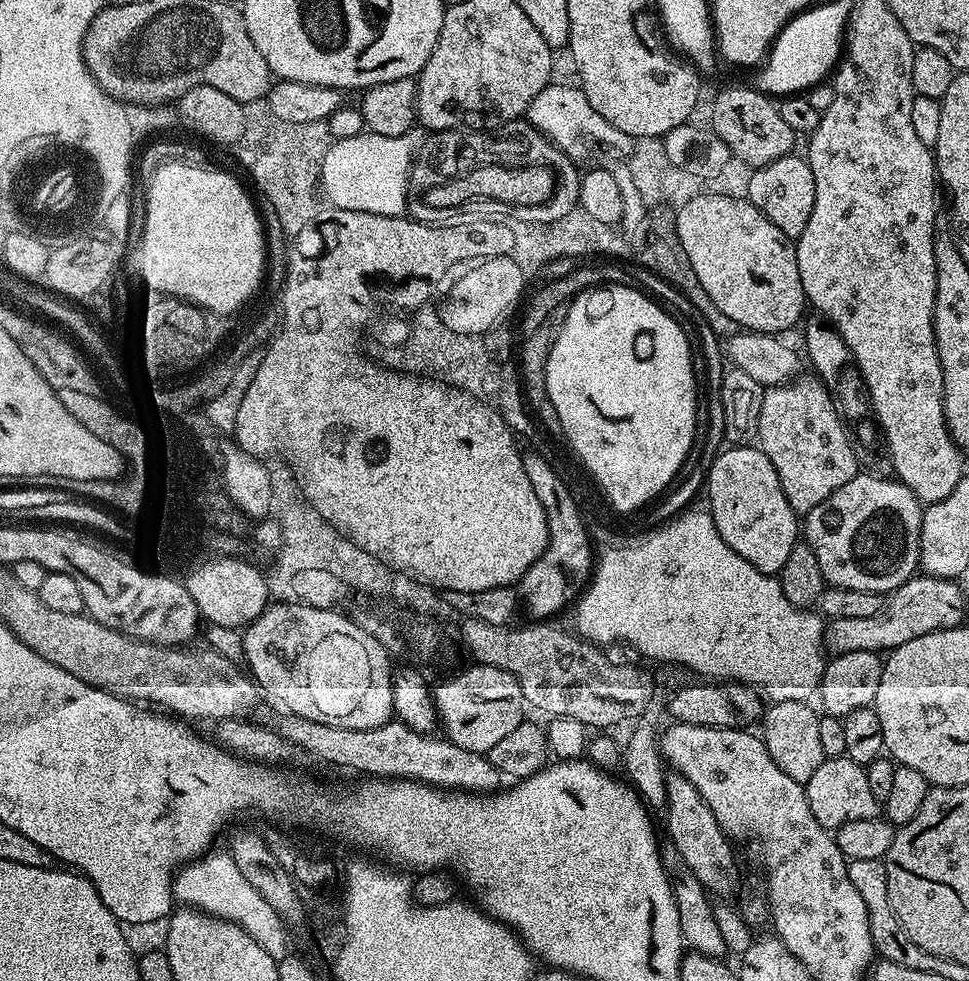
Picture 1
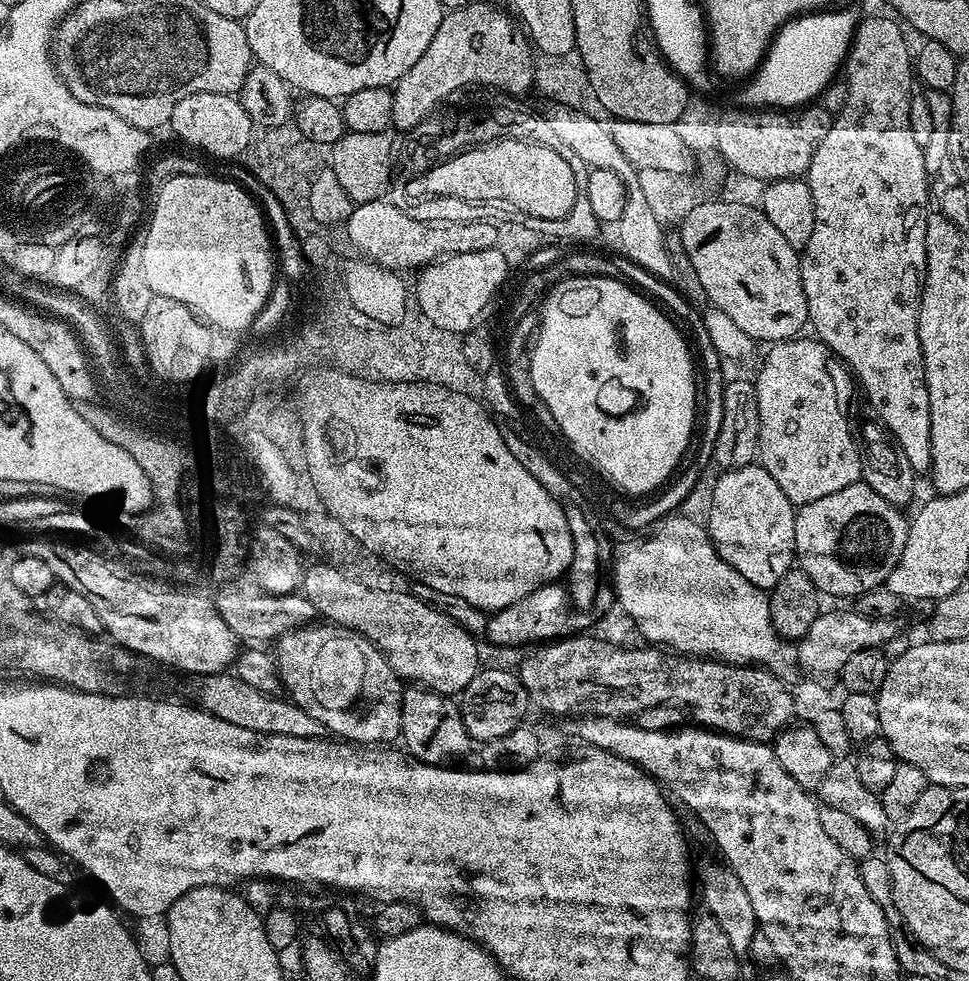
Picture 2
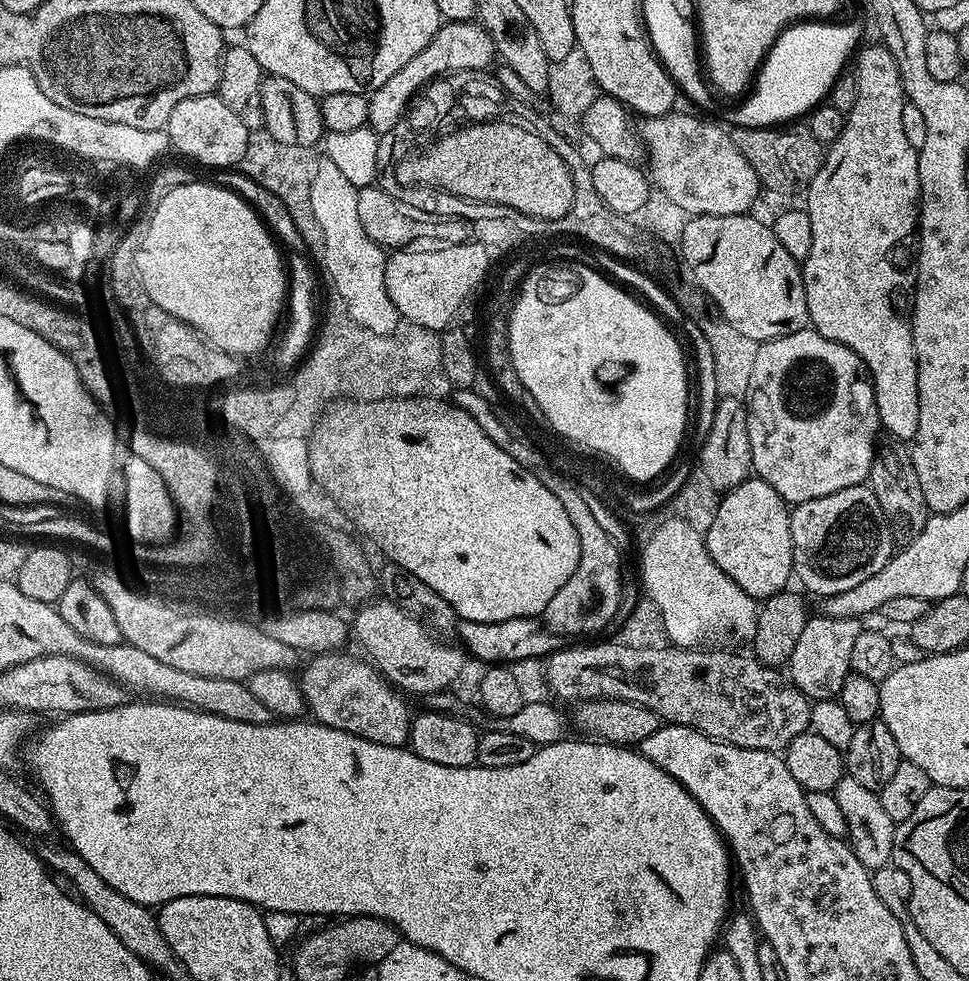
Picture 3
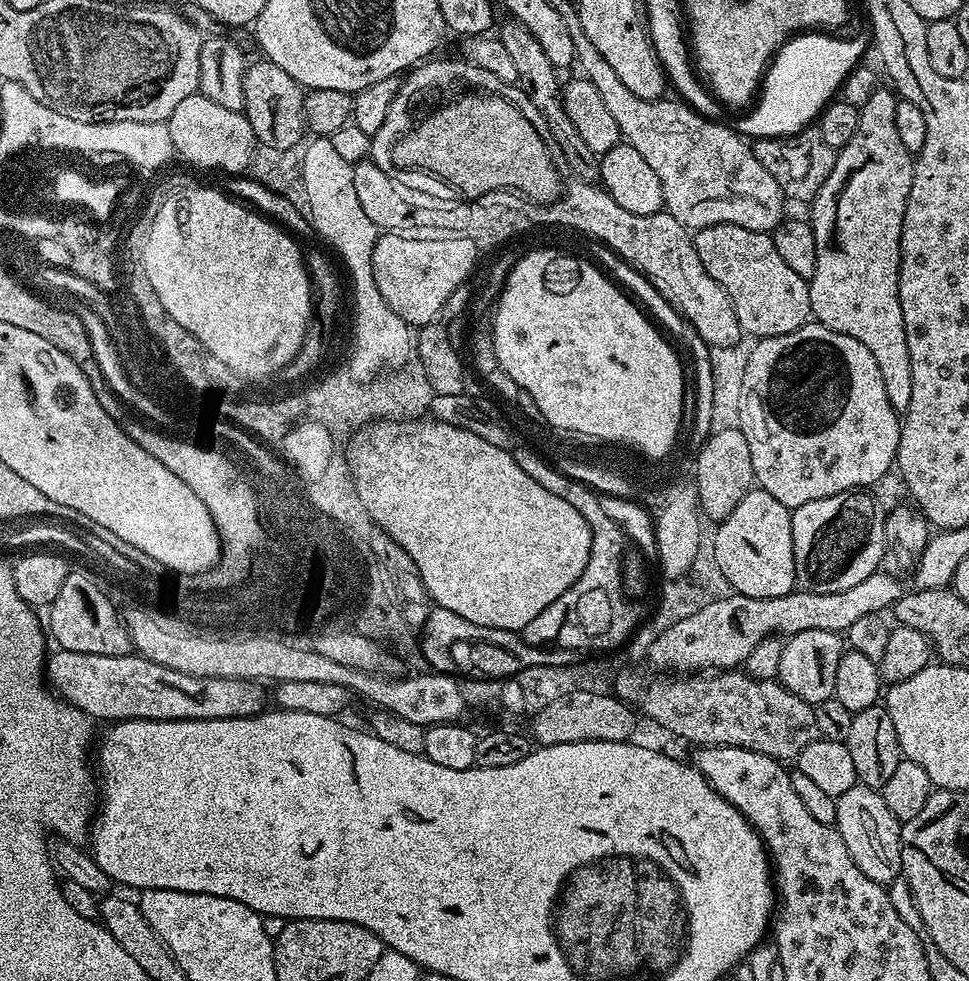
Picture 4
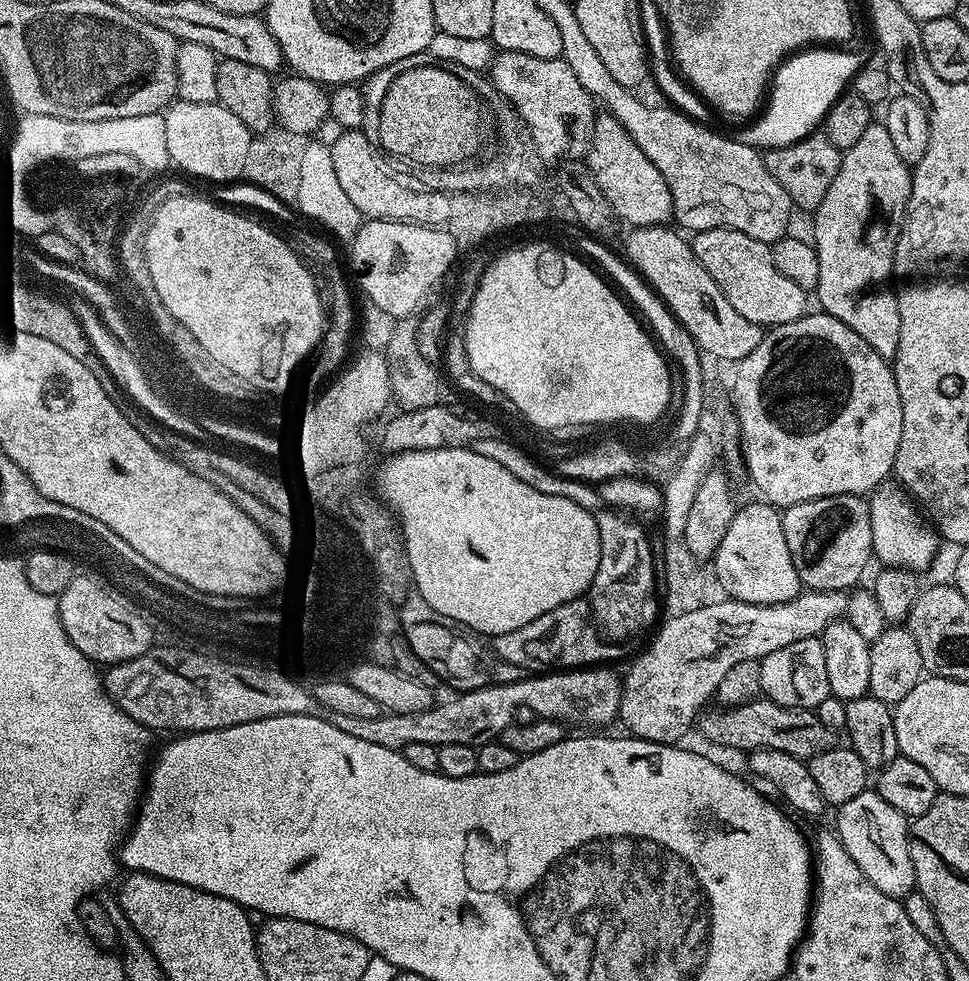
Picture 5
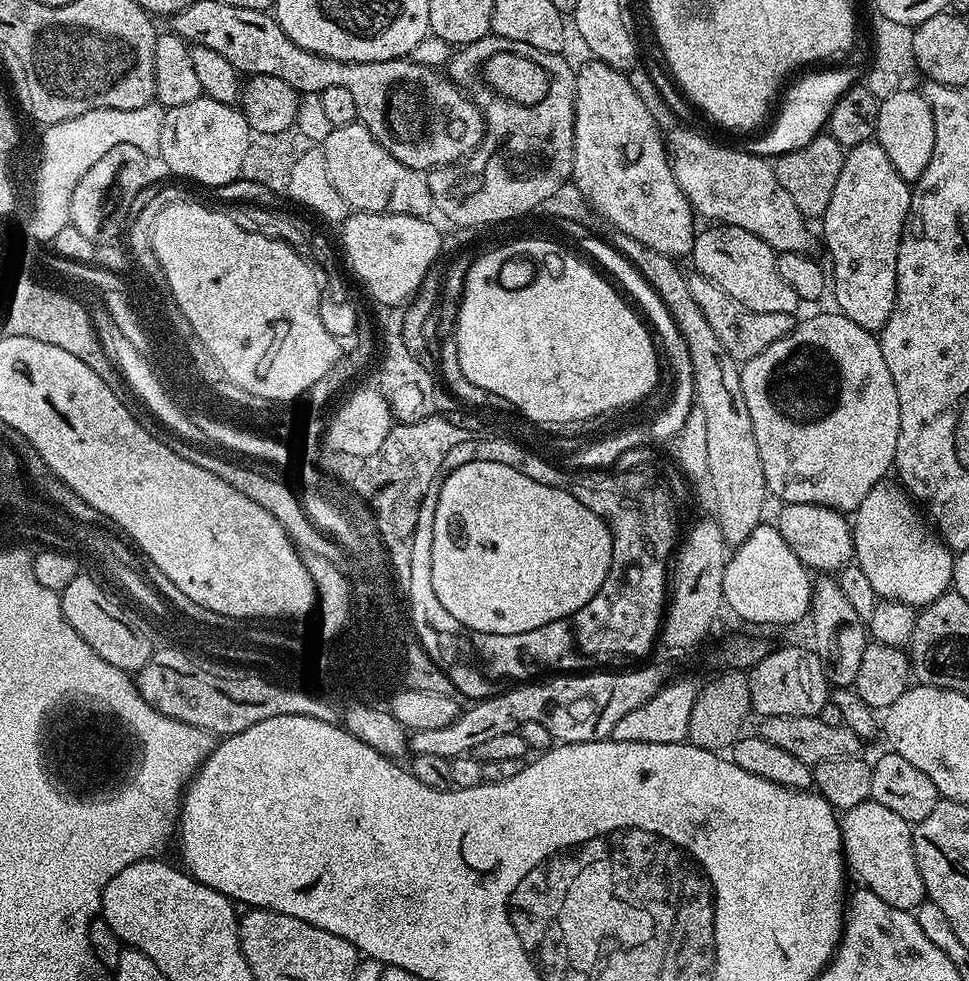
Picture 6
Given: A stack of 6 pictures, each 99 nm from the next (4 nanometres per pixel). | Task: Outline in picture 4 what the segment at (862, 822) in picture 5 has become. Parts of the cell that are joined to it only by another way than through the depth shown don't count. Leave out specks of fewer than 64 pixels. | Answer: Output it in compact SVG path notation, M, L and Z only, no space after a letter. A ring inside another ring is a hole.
M857 783L846 794L836 797L836 823L842 842L846 842L846 850L850 850L850 858L866 874L866 878L874 878L874 882L889 885L901 875L902 850L900 849L901 821L890 814L890 806L886 806L883 795L877 789L868 788Z

